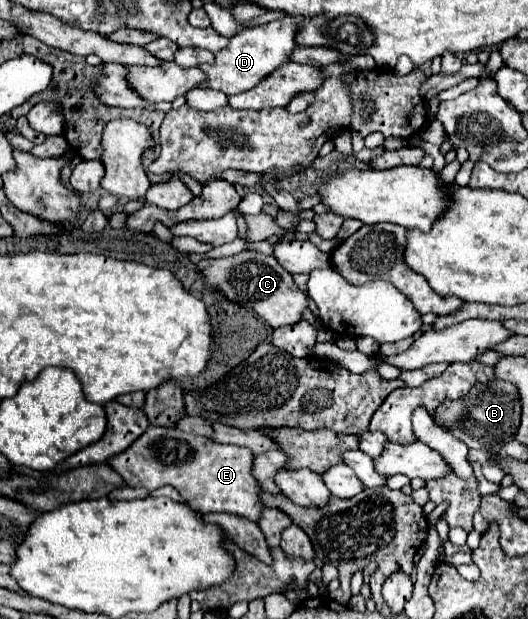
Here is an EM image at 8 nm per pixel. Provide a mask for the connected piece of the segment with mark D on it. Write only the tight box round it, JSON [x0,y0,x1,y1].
[199,16,297,96]

